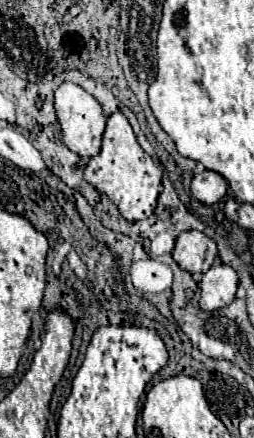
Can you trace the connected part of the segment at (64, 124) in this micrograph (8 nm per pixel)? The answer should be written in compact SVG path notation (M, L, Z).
M63 82L55 90L55 110L57 110L59 124L61 124L65 146L69 150L73 150L75 154L79 154L81 158L97 156L99 148L101 148L101 138L103 138L103 132L105 132L105 124L107 124L107 116L103 114L101 104L91 94L87 94L83 88L79 88L77 84Z

